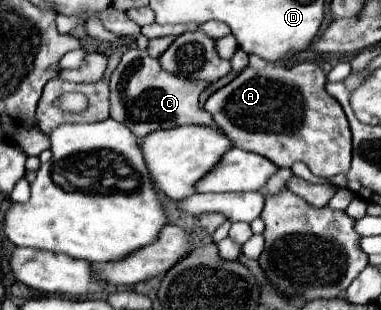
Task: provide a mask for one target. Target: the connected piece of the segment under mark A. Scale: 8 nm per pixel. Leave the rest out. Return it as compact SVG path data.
M249 56L247 68L207 98L205 110L209 110L233 146L261 154L275 166L289 168L293 162L301 160L321 178L331 178L349 170L349 122L341 104L325 92L325 72L315 62L289 68L259 56Z

